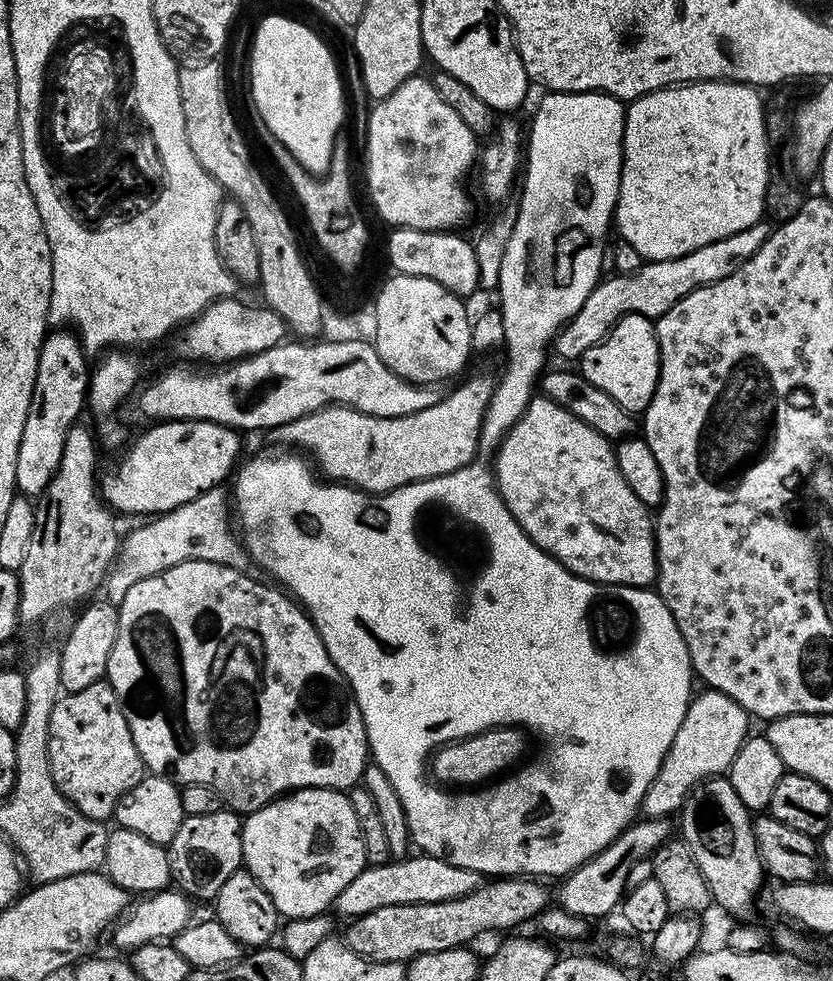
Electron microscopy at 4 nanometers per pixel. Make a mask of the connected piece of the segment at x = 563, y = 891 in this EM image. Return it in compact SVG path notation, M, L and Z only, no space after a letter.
M640 818L628 825L610 846L606 846L594 858L590 858L582 866L578 866L559 881L559 907L571 915L576 915L589 922L595 922L599 916L615 913L622 903L626 891L626 874L630 874L638 862L649 859L673 835L674 828L668 825L667 819Z

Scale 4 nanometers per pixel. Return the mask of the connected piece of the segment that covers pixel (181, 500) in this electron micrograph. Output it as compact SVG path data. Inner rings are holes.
M161 420L148 427L152 428L146 429L133 444L131 441L123 449L124 457L99 477L101 497L117 513L155 518L162 512L186 506L198 494L221 487L241 463L241 433L230 426L209 420Z

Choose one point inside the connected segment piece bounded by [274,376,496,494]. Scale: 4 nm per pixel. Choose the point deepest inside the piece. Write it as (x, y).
(377, 455)

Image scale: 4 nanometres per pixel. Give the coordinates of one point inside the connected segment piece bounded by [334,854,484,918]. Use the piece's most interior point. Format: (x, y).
(414, 879)

